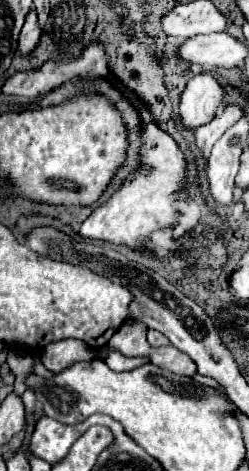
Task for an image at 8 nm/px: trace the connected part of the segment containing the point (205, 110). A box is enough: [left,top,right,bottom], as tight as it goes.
[180,76,222,130]

